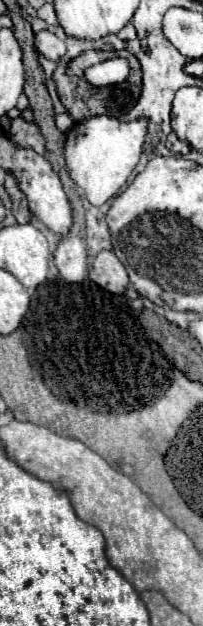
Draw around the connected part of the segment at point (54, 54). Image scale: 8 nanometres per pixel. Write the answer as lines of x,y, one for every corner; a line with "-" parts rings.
41,30
41,32
35,34
35,48
37,48
39,54
43,54
49,60
59,60
67,52
65,42
49,30

